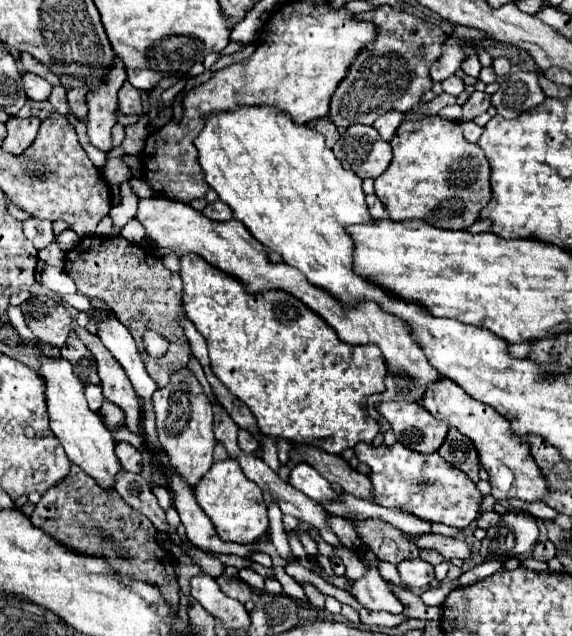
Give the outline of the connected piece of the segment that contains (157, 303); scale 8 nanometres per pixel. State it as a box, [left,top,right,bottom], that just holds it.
[65,237,191,387]

